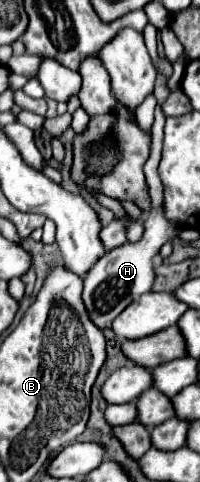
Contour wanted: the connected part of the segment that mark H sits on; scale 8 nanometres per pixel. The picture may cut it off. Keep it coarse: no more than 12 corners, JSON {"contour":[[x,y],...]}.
{"contour":[[152,208],[142,240],[106,252],[82,300],[104,330],[150,292],[152,258],[182,230]]}

